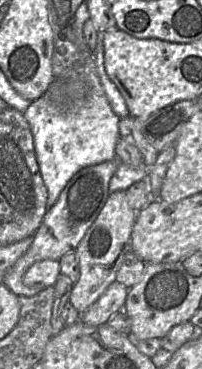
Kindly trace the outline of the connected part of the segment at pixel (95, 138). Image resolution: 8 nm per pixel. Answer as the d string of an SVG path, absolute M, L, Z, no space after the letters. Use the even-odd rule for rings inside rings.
M94 53L93 57L85 60L85 64L81 68L76 68L76 70L79 70L80 76L78 78L69 78L68 80L83 80L84 86L82 88L69 88L69 96L72 96L72 100L66 108L60 109L57 107L46 92L43 96L31 102L24 112L33 135L40 174L48 191L47 210L56 203L64 187L79 170L116 158L115 146L120 139L118 131L120 119L111 110L99 81L94 63Z

